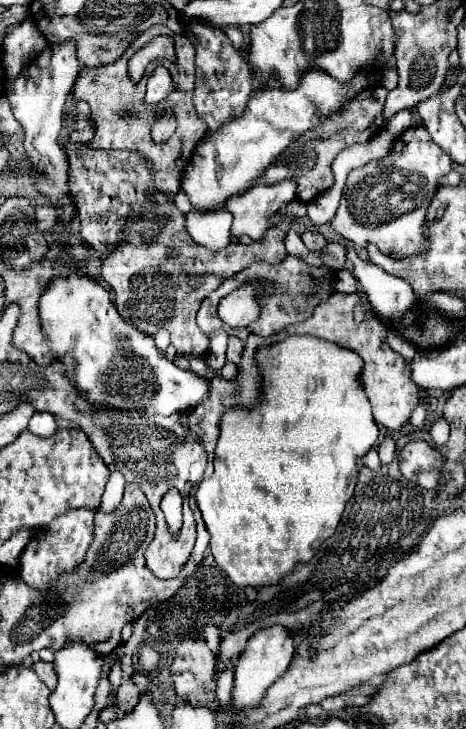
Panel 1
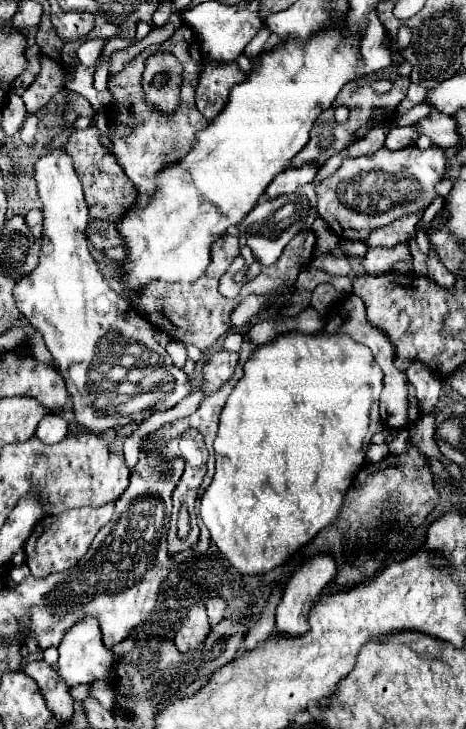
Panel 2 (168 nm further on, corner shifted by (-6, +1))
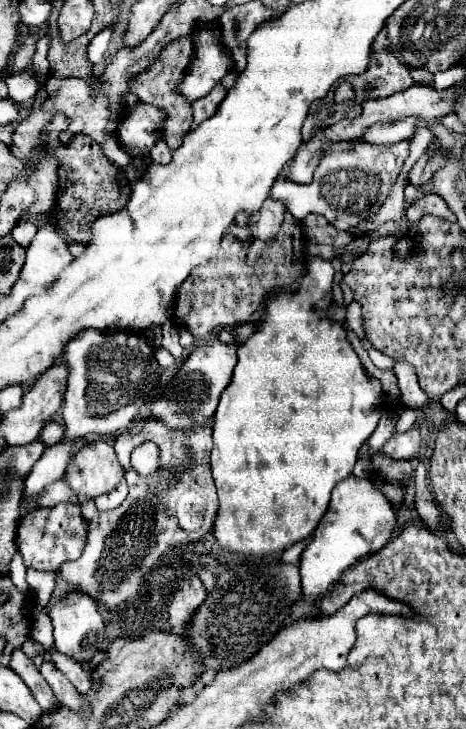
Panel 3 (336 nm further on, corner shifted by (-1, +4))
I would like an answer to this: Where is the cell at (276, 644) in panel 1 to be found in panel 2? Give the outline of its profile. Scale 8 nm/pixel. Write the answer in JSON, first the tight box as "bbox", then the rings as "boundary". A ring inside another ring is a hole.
{"bbox":[275,555,335,637],"boundary":[[[315,555],[313,559],[309,559],[305,565],[301,565],[295,573],[293,573],[293,577],[289,579],[289,583],[287,583],[287,587],[285,587],[285,593],[283,593],[283,597],[281,597],[281,603],[277,605],[277,613],[275,613],[275,625],[279,627],[277,629],[277,635],[279,637],[299,637],[299,635],[305,635],[307,633],[307,629],[309,629],[309,611],[313,609],[313,603],[319,599],[319,593],[331,583],[331,579],[333,579],[333,575],[335,575],[335,561],[329,557],[329,555]]]}

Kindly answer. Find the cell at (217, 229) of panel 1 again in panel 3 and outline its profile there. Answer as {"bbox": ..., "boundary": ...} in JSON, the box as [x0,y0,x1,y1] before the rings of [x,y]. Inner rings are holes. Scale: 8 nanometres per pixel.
{"bbox":[248,200,284,264],"boundary":[[[266,200],[264,206],[260,208],[260,212],[256,212],[250,220],[250,232],[256,236],[254,244],[248,250],[248,262],[254,264],[256,258],[260,256],[262,248],[268,246],[270,238],[276,236],[276,232],[280,230],[282,218],[284,218],[284,204],[274,202],[274,200]]]}

